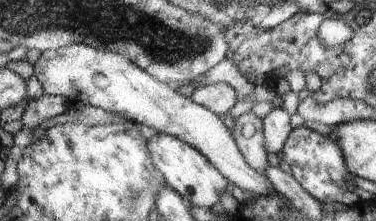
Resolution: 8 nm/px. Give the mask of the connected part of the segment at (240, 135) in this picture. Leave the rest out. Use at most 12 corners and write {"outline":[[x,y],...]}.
{"outline":[[235,119],[231,129],[241,152],[266,174],[268,150],[263,119]]}

